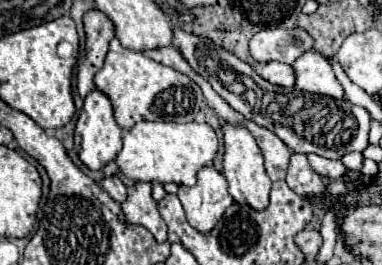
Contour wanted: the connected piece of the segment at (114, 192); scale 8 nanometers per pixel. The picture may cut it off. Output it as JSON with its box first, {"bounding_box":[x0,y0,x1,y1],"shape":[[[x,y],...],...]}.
{"bounding_box":[99,176,127,202],"shape":[[[117,176],[103,178],[103,180],[99,182],[99,186],[101,186],[115,202],[123,202],[125,196],[127,196],[127,188],[125,188],[125,184],[123,184]]]}

